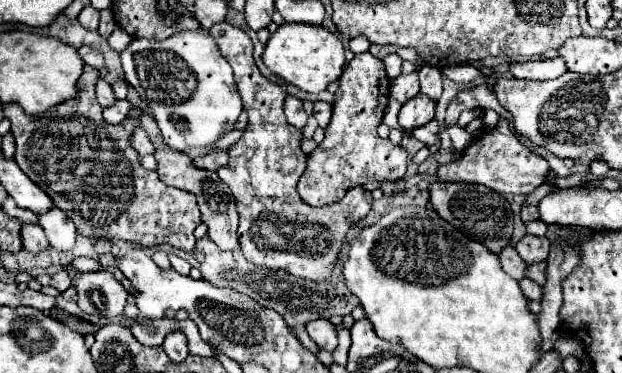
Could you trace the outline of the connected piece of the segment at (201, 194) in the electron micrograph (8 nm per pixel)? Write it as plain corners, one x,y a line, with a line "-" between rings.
134,108
130,112
130,118
138,118
142,128
148,132
152,144
156,146
156,160
158,160
158,176
164,184
172,186
172,188
180,188
186,192
192,192
198,200
198,208
200,208
200,216
202,222
208,226
208,236
216,242
218,248
222,250
234,250
238,246
238,236
236,236
236,228
238,228
238,210
234,204
234,196
230,194
230,190
226,188
226,184
218,178
216,172
210,170
198,170
192,166
192,160
184,154
184,152
172,152
172,148
168,148
164,144
164,138
160,136
160,128
156,128
156,120
150,114
140,112
138,108

